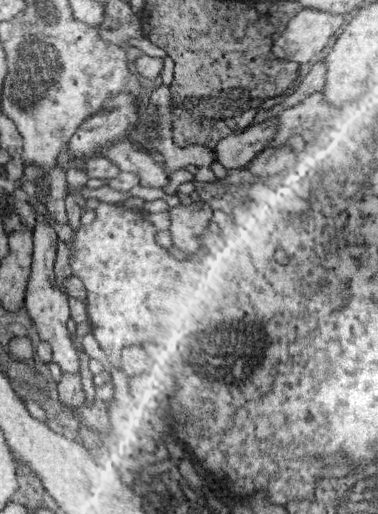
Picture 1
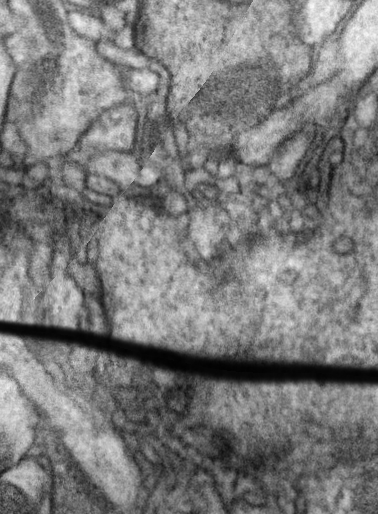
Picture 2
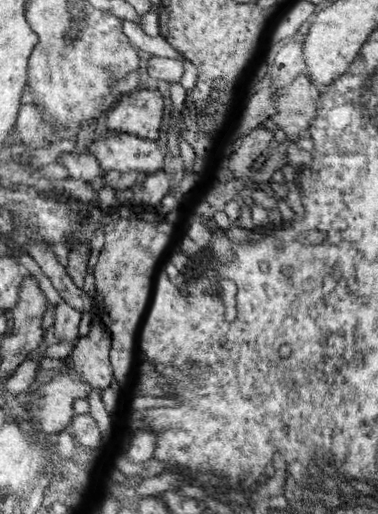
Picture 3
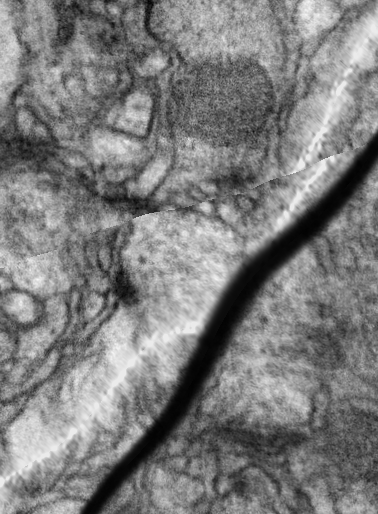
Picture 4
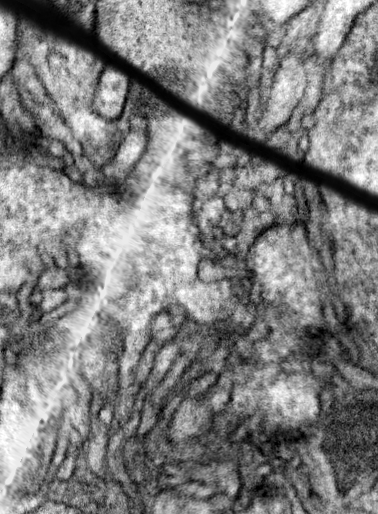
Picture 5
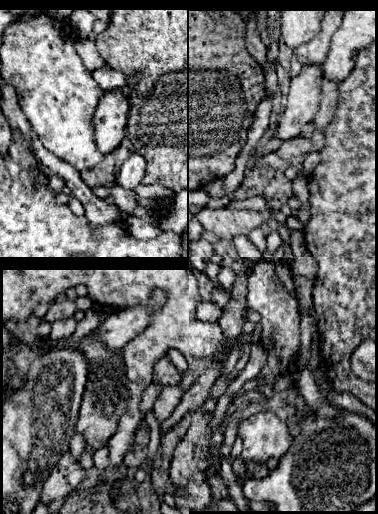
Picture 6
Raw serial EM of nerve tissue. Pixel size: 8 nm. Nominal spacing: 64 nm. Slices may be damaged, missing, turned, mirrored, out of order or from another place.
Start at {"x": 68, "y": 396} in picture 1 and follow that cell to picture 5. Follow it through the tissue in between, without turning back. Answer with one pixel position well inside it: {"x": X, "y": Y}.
{"x": 77, "y": 421}

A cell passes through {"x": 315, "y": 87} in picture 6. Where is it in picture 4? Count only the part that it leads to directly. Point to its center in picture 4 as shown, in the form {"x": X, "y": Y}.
{"x": 311, "y": 116}

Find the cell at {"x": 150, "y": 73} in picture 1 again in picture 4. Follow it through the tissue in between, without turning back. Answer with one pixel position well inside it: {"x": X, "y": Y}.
{"x": 150, "y": 66}

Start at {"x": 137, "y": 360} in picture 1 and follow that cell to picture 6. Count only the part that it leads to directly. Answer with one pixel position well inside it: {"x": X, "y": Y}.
{"x": 165, "y": 375}

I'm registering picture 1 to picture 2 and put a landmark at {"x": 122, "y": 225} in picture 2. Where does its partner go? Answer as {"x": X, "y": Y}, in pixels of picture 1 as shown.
{"x": 103, "y": 230}

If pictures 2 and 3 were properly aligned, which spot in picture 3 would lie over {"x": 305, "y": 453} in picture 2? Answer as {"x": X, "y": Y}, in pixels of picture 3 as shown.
{"x": 271, "y": 496}

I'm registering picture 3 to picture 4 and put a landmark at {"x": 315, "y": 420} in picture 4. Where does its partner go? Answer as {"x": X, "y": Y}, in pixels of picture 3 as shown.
{"x": 276, "y": 460}

